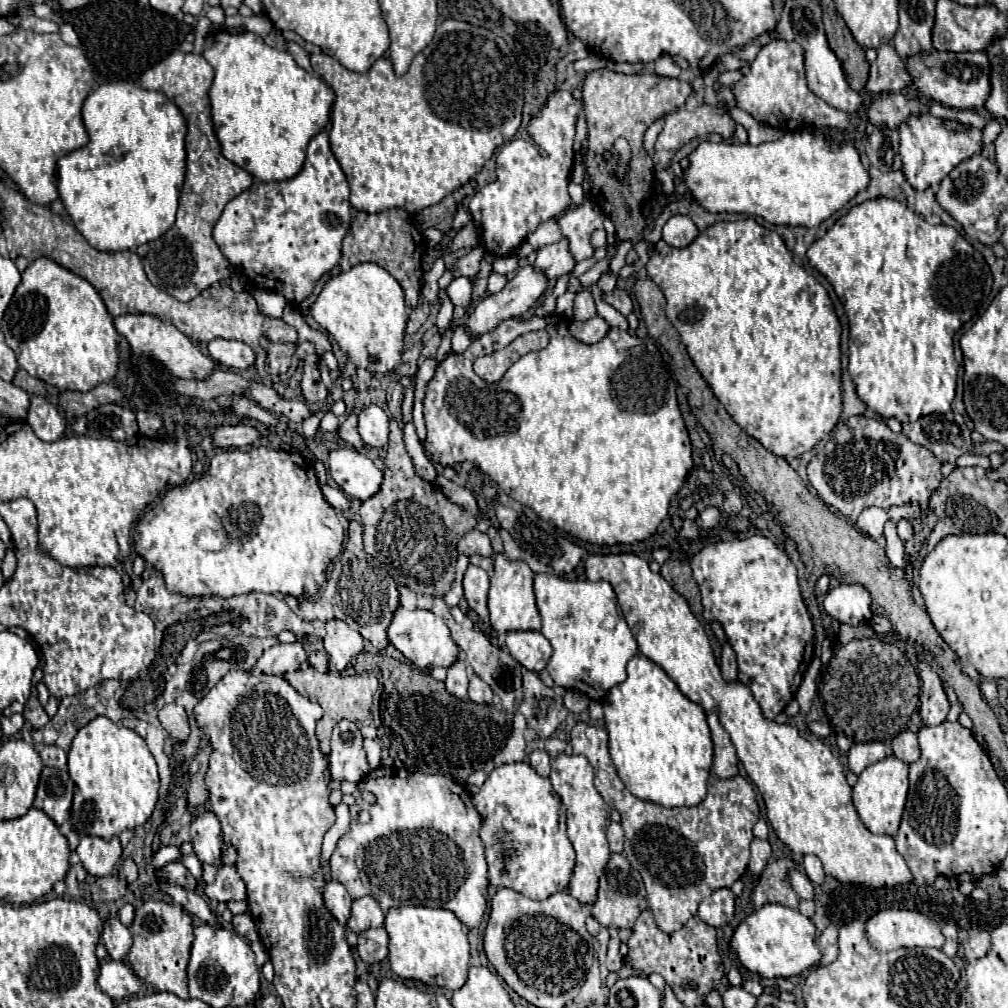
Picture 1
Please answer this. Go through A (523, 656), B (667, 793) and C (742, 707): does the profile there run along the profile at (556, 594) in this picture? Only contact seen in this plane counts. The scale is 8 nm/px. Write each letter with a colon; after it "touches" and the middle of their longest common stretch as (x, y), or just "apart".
A: touches (550, 646)
B: touches (624, 679)
C: touches (618, 606)

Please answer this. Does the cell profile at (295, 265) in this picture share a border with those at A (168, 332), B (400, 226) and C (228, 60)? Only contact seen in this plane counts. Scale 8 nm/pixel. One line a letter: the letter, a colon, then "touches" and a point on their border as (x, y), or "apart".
A: apart
B: touches (344, 237)
C: touches (300, 169)

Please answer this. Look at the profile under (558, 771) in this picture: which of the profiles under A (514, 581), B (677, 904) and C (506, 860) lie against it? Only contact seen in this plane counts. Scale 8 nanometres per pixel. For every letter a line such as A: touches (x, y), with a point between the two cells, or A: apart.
A: apart
B: touches (593, 778)
C: touches (565, 829)

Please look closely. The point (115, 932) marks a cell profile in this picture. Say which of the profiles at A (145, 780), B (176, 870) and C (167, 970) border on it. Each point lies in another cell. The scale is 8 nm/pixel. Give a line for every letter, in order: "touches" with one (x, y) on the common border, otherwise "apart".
A: apart
B: apart
C: touches (131, 944)

